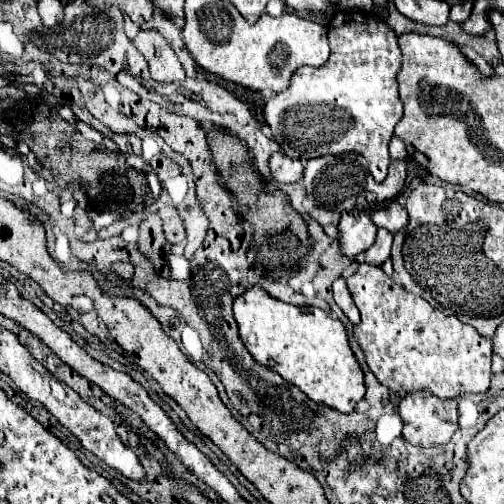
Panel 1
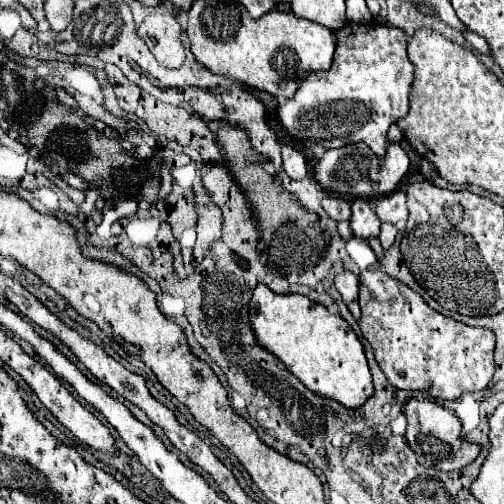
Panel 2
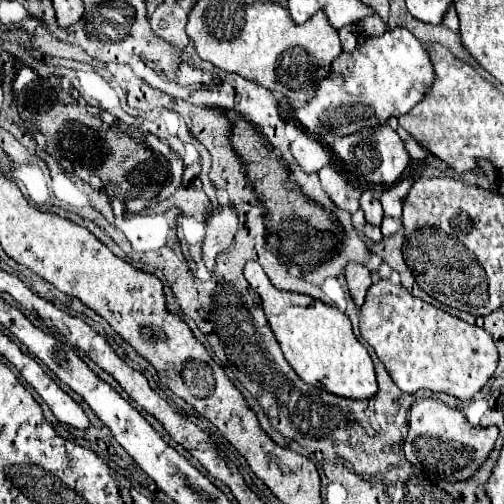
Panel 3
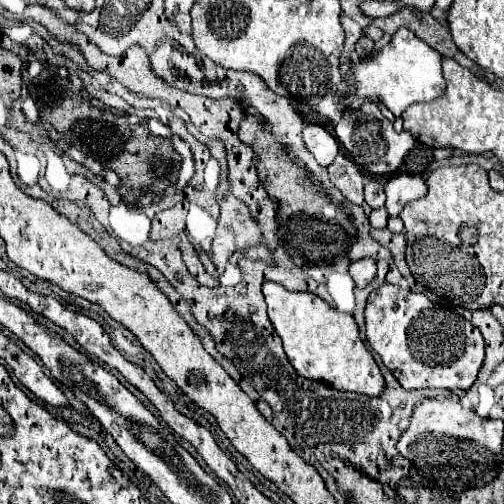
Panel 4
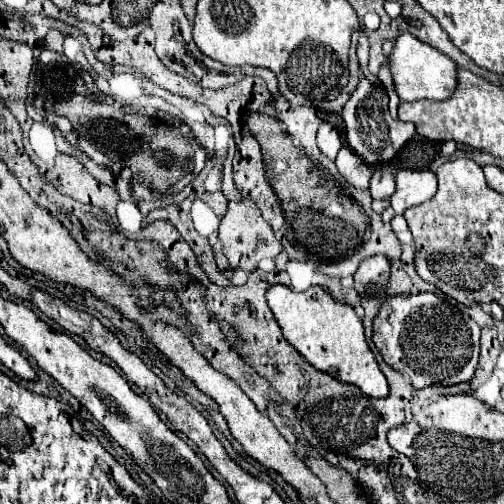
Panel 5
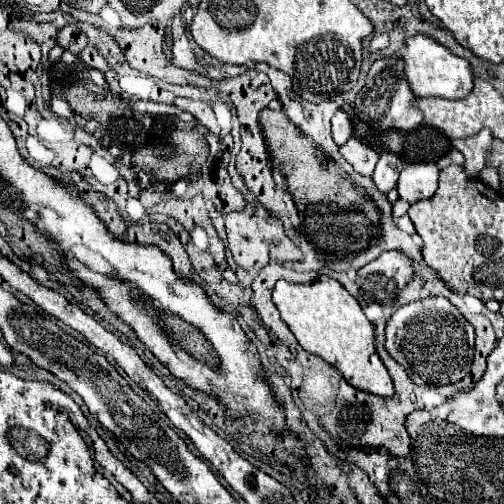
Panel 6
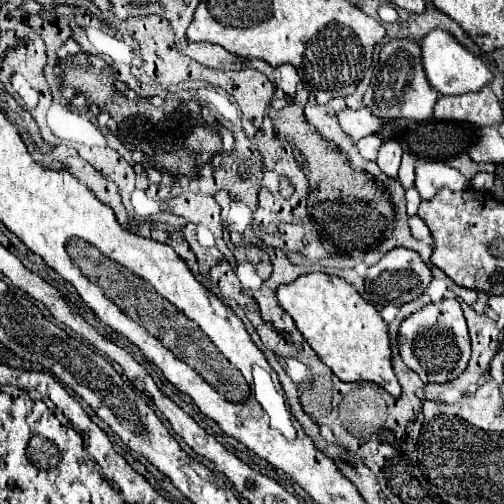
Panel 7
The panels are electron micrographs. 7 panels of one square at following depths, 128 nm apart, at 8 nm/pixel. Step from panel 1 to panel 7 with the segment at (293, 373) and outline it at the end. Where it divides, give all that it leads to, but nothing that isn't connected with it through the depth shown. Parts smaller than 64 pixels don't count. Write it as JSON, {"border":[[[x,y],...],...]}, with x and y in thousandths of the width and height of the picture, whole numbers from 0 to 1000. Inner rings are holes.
{"border":[[[619,540],[575,563],[556,563],[548,591],[599,659],[603,675],[679,758],[742,758],[782,790],[794,786],[794,762],[774,722],[766,639],[754,631],[750,615],[706,579],[702,567],[671,548]]]}

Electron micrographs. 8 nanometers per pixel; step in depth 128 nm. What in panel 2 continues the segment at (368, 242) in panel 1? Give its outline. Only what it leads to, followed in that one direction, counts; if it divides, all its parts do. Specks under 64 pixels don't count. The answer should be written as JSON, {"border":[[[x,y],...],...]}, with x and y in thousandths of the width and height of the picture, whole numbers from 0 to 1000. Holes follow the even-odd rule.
{"border":[[[702,397],[698,401],[698,429],[694,429],[694,456],[706,472],[738,472],[754,460],[754,437],[746,437],[746,421],[738,421],[738,401],[730,397]]]}

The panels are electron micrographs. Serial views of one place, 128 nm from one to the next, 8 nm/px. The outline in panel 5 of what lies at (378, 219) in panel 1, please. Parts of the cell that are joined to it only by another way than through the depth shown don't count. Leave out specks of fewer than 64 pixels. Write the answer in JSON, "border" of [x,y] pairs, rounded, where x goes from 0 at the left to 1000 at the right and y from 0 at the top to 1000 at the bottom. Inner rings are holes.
{"border":[[[790,337],[786,381],[774,389],[774,409],[786,425],[806,413],[853,397],[865,385],[865,349],[849,337]]]}

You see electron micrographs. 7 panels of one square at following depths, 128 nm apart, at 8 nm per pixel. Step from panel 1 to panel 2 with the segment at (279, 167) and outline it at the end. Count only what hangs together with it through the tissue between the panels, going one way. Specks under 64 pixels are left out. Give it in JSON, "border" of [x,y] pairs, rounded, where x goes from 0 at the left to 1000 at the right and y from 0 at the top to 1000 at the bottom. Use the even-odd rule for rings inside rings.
{"border":[[[575,286],[560,294],[560,329],[563,329],[563,341],[579,357],[607,353],[611,337],[615,337],[615,321],[607,317],[607,310],[595,298],[587,298],[583,290],[575,290]]]}

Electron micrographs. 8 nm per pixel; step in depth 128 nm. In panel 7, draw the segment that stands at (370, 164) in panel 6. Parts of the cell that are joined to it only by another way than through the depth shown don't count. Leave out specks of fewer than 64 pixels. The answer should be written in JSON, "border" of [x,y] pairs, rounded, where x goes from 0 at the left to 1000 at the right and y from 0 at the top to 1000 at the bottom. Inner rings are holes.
{"border":[[[734,266],[734,270],[718,274],[718,278],[710,278],[706,282],[706,294],[710,294],[710,302],[714,302],[714,310],[722,317],[734,317],[738,321],[738,317],[746,317],[746,306],[750,306],[754,286],[758,286],[758,278],[746,266]]]}

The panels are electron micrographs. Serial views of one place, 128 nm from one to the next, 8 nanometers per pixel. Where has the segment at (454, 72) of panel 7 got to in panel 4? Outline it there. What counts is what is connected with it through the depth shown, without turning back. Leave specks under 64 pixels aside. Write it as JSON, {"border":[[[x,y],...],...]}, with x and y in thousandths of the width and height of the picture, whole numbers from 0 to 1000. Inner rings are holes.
{"border":[[[790,56],[766,91],[718,111],[714,123],[694,123],[698,171],[679,190],[679,214],[710,218],[726,202],[762,206],[786,234],[817,206],[853,202],[881,183],[881,155],[873,143],[877,111],[833,79],[817,60]]]}

